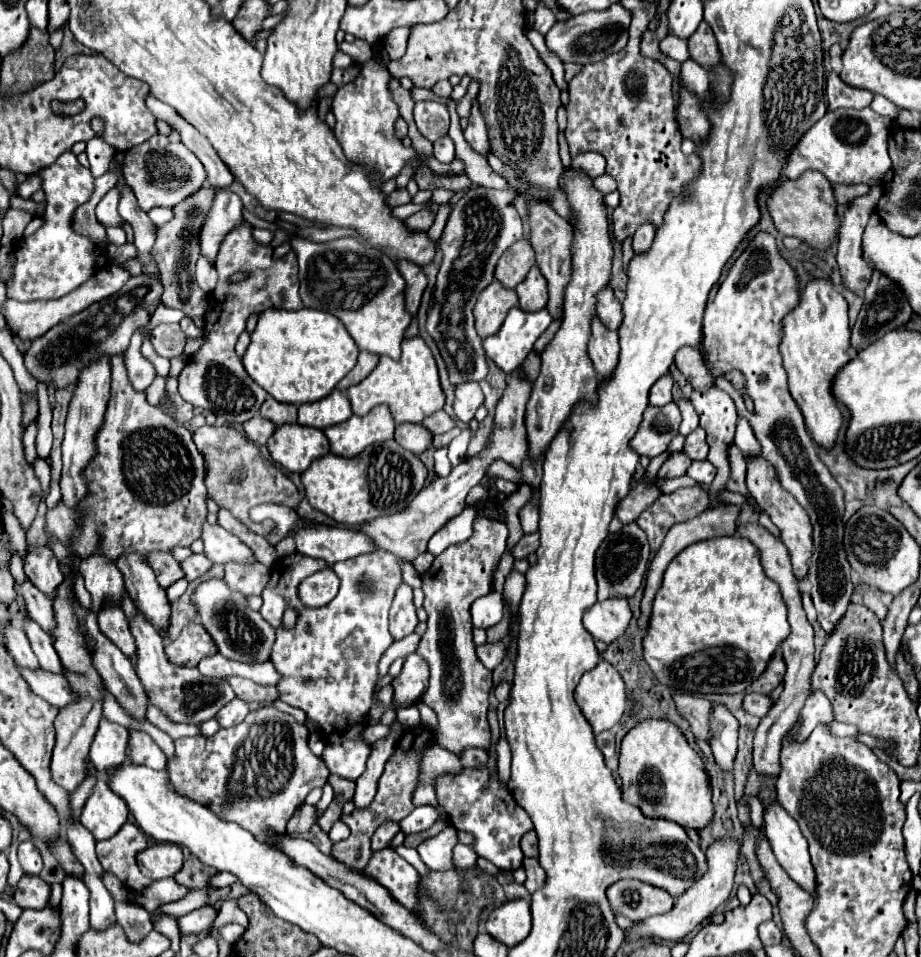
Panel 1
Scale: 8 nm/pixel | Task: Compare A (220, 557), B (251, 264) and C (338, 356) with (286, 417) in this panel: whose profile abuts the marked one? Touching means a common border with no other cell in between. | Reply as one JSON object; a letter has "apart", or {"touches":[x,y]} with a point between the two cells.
{"A":"apart","B":{"touches":[261,404]},"C":{"touches":[282,401]}}

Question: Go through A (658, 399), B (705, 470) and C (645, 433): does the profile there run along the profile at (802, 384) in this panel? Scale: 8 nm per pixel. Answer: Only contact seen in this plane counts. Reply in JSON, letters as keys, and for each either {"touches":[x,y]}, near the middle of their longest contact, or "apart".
{"A":"apart","B":"apart","C":"apart"}

